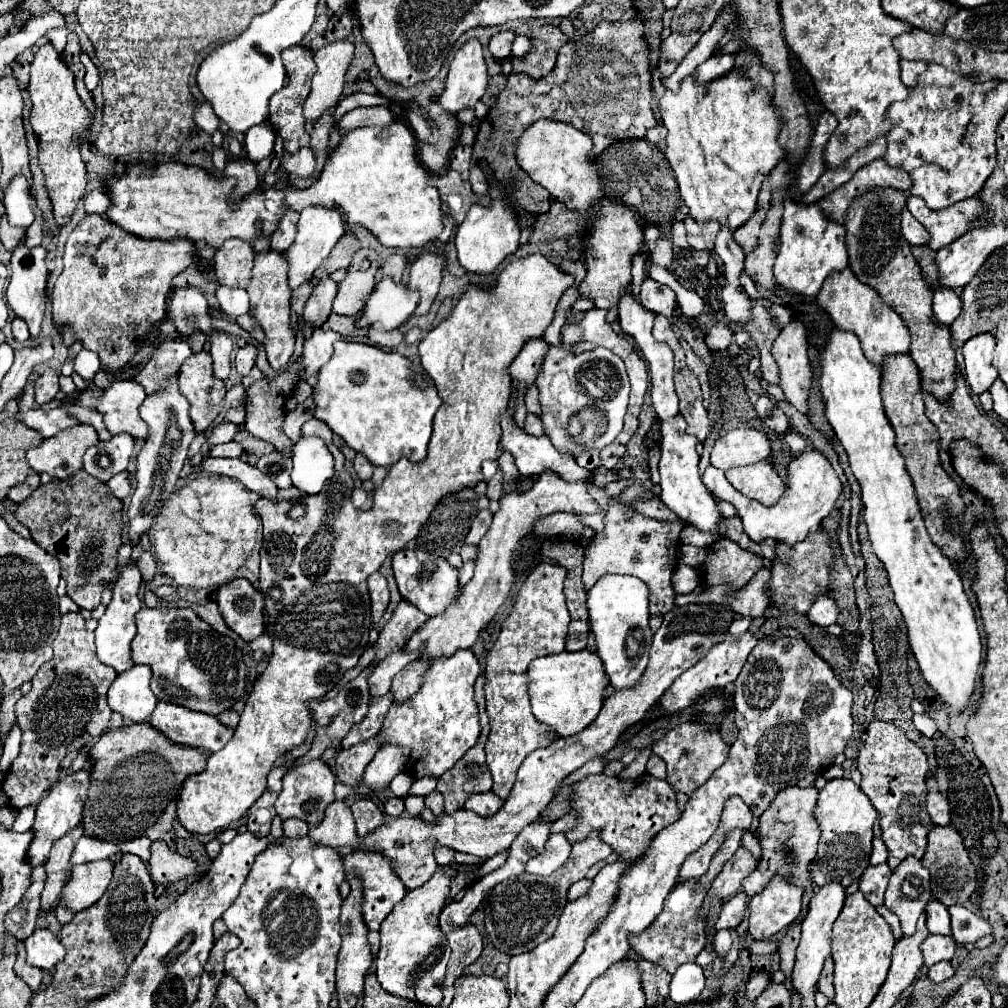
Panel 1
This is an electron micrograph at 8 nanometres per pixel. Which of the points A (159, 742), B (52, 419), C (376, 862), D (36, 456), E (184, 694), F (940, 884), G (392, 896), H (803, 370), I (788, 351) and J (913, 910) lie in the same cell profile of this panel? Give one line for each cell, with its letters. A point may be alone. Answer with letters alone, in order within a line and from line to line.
A
B
C G
D
E
F
H I
J

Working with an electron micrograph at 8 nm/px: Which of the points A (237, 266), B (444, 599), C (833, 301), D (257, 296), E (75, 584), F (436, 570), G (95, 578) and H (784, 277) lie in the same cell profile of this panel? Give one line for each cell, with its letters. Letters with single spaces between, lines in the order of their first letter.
A
B F
C
D
E G
H

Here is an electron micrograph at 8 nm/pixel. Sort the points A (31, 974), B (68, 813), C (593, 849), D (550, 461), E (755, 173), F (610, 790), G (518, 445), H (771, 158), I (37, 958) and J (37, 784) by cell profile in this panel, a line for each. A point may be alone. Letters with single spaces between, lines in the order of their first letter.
A
B
C
D G
E H
F
I
J

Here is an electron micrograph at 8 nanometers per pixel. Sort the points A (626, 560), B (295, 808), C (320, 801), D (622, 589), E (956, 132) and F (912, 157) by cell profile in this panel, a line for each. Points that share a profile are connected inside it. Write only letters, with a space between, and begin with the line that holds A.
A
B C
D
E F

